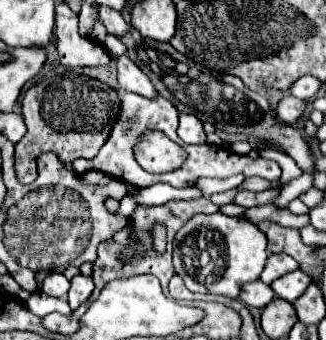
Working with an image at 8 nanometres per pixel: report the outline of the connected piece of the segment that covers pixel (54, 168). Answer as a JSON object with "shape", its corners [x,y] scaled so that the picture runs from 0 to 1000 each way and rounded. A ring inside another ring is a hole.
{"shape":[[[123,453],[117,459],[117,506],[123,509],[110,529],[110,553],[141,544],[172,544],[178,515],[184,518],[184,506],[190,506],[184,500],[193,494],[202,494],[202,488],[184,482],[184,471],[172,465],[172,453]],[[156,532],[166,532],[166,538],[156,541]]]}

